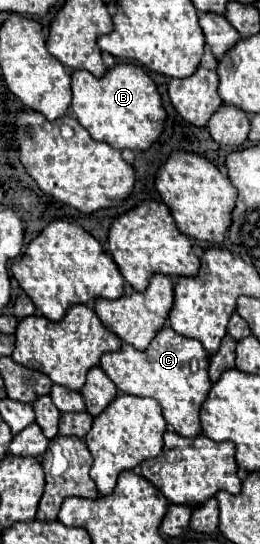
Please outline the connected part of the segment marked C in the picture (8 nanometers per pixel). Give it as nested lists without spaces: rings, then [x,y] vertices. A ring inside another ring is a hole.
[[[163,327],[155,335],[147,351],[139,351],[133,345],[123,343],[121,351],[105,353],[101,357],[99,367],[107,373],[107,377],[117,385],[121,393],[151,397],[159,401],[159,405],[163,407],[163,417],[175,429],[175,433],[183,437],[197,437],[201,433],[199,409],[211,389],[211,381],[207,375],[207,361],[209,353],[197,339],[183,337],[175,333],[171,327]],[[191,359],[195,359],[199,365],[195,373],[189,369]]]

